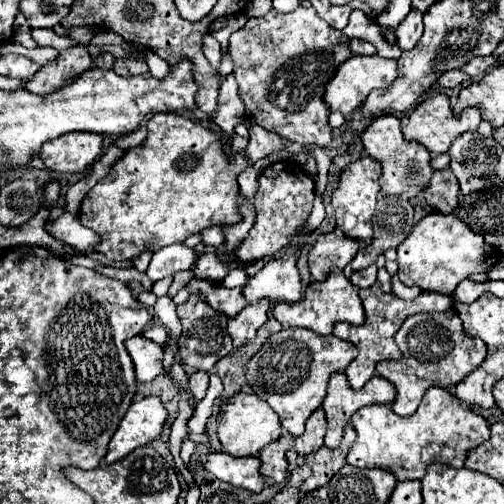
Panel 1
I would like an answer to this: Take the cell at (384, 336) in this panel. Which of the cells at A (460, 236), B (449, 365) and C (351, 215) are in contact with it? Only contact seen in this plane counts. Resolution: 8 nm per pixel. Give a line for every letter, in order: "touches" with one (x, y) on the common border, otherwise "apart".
A: touches (438, 292)
B: touches (399, 328)
C: apart

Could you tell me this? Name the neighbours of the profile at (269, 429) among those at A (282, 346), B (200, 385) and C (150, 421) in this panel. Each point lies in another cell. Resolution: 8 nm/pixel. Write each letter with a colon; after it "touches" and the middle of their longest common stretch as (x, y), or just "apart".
A: touches (272, 409)
B: apart
C: apart

